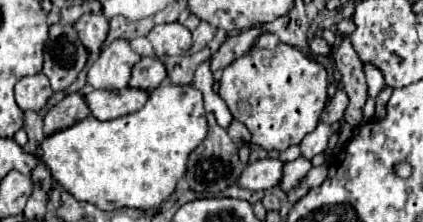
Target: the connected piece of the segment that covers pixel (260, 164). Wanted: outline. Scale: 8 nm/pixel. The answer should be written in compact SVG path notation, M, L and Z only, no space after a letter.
M264 158L244 166L238 178L238 186L248 190L270 190L278 186L280 180L282 180L282 162Z

